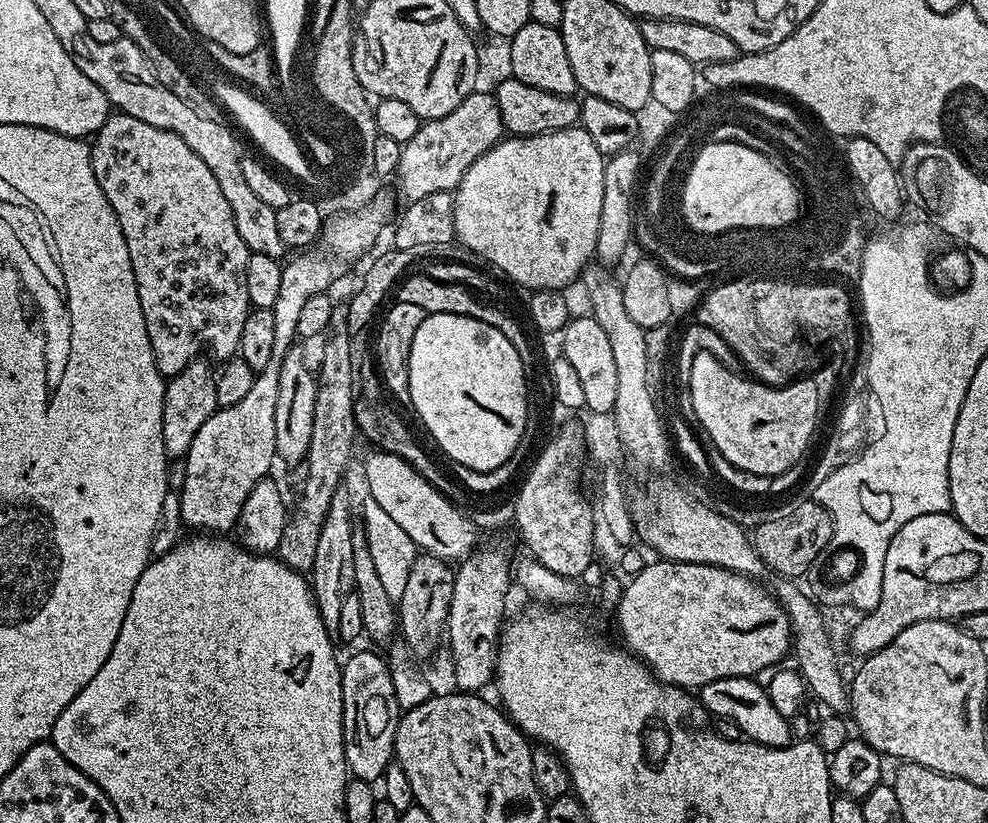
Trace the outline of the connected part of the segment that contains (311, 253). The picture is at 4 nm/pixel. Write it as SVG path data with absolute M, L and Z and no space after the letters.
M308 250L282 267L282 282L278 285L278 302L274 302L274 354L270 362L254 378L254 386L234 406L217 408L215 414L202 422L188 455L183 457L184 485L180 488L180 516L204 534L228 534L236 527L242 502L250 490L269 475L272 463L277 463L274 442L274 410L278 406L278 378L286 354L297 343L298 317L309 298L331 289L336 280L336 268L328 264L316 250Z

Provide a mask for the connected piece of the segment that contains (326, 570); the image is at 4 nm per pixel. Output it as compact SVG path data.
M341 486L330 498L330 510L326 510L326 522L322 522L322 534L318 534L318 551L314 554L314 566L310 573L312 596L322 614L322 622L329 636L338 637L338 618L342 615L342 602L353 595L354 582L354 521L352 500L347 487Z

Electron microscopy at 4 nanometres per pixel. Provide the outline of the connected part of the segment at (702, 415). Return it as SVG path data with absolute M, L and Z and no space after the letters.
M706 352L698 354L690 366L688 389L694 402L694 414L698 414L698 422L706 434L710 434L716 451L738 466L738 470L746 470L757 478L778 476L803 461L804 451L816 432L816 419L822 411L815 379L797 378L783 386L773 386L740 372L731 372L714 354Z

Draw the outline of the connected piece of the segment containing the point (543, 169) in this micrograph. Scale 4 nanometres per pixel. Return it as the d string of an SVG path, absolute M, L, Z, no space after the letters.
M579 126L547 132L537 136L514 136L509 135L495 144L462 178L462 182L456 187L454 193L454 230L456 240L464 243L476 256L489 260L498 271L504 276L509 276L516 284L521 284L527 290L538 292L555 292L567 289L567 284L572 284L581 279L585 268L589 267L590 261L596 256L596 243L598 242L598 221L602 218L602 174L604 173L604 162L606 157L594 146L594 138L586 134L586 130Z

